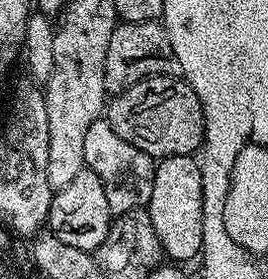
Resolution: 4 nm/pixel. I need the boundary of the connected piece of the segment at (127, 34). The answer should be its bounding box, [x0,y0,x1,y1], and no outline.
[103,22,180,96]

